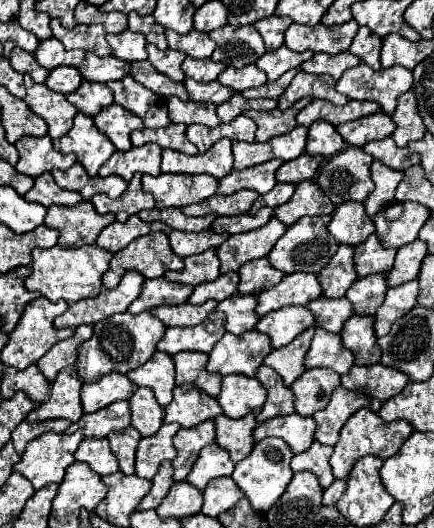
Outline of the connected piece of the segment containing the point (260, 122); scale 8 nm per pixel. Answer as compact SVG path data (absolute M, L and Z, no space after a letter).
M302 98L298 102L294 102L288 110L278 110L274 108L272 112L256 112L256 110L246 110L244 114L248 118L252 118L258 126L256 130L256 142L268 142L274 136L286 134L290 130L296 128L296 114L306 108L312 100L310 98Z

